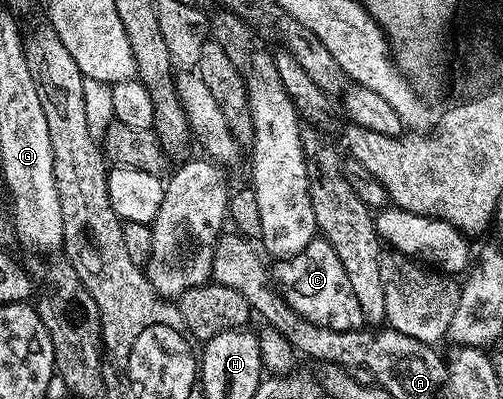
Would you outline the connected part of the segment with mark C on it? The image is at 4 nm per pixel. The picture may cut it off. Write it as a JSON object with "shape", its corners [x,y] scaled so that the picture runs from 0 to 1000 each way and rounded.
{"shape":[[[622,599],[616,614],[608,614],[608,624],[600,624],[600,634],[581,649],[563,652],[551,669],[557,672],[545,679],[547,697],[553,709],[557,697],[559,722],[581,719],[569,752],[598,797],[666,830],[714,830],[726,817],[720,774],[712,774],[712,754],[704,754],[696,702],[688,694],[688,674],[680,674],[672,634],[664,634],[646,599]]]}

